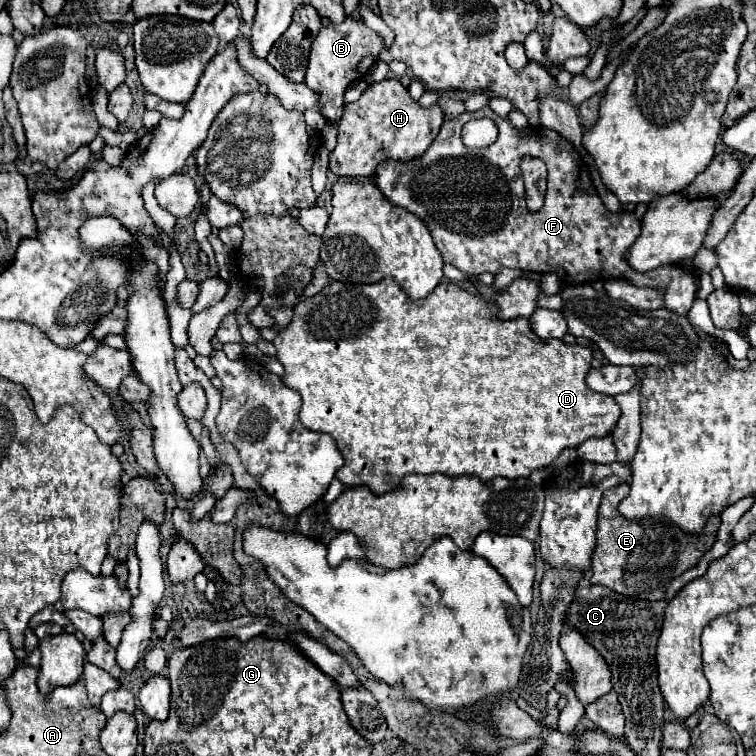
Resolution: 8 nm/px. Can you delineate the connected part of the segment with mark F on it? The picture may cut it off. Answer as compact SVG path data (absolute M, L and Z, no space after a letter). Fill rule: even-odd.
M483 107L479 111L467 111L455 119L449 119L443 123L441 133L431 143L431 147L413 161L401 163L401 161L389 161L381 163L375 171L375 185L379 191L393 203L399 205L411 213L415 213L429 229L441 257L445 263L455 265L467 275L481 275L481 273L493 273L497 275L503 267L515 267L521 271L533 271L533 273L555 273L561 283L567 285L581 285L581 283L595 283L611 277L625 277L631 283L639 287L657 287L665 289L665 307L677 315L687 315L695 301L697 291L697 277L693 271L679 267L679 265L663 265L659 269L653 269L649 273L637 273L633 271L625 261L625 251L635 243L635 239L641 233L641 221L633 213L611 213L603 201L599 199L595 185L589 177L589 169L583 163L579 151L561 135L547 127L525 127L523 131L511 127L511 121L507 117L499 117L489 107ZM489 117L499 127L499 139L487 147L487 149L467 149L461 141L461 127L469 119ZM525 155L539 157L545 161L549 169L549 183L547 183L547 195L545 205L537 213L529 213L525 205L525 189L523 189L523 177L519 163Z

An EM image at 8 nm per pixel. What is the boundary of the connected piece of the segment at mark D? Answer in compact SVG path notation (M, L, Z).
M381 279L379 283L371 283L371 285L331 281L317 295L307 297L305 301L295 305L291 323L277 333L273 345L277 349L277 359L285 369L281 381L287 387L299 391L301 395L301 409L299 409L301 423L311 431L329 433L331 437L335 437L339 451L345 457L345 465L337 471L337 479L345 487L365 485L377 495L395 489L407 473L421 473L421 475L441 473L447 477L475 475L483 483L491 481L493 477L509 477L509 479L529 477L531 471L551 465L551 461L563 449L579 447L583 441L591 437L609 435L621 415L619 405L615 403L613 397L595 393L585 383L585 375L591 369L591 361L593 361L591 349L581 345L565 345L559 339L539 339L529 329L529 321L525 317L501 321L495 317L495 307L487 303L479 293L469 291L459 283L447 279L443 279L429 297L417 301L411 299L395 283L395 279Z

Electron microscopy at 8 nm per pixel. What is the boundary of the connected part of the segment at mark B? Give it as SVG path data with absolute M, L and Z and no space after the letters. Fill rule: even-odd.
M347 17L339 25L321 27L311 45L309 67L305 75L305 85L319 95L319 109L327 121L339 121L345 107L345 91L355 81L363 79L367 71L371 71L377 61L379 51L383 49L383 41L375 31L371 31L361 19Z

